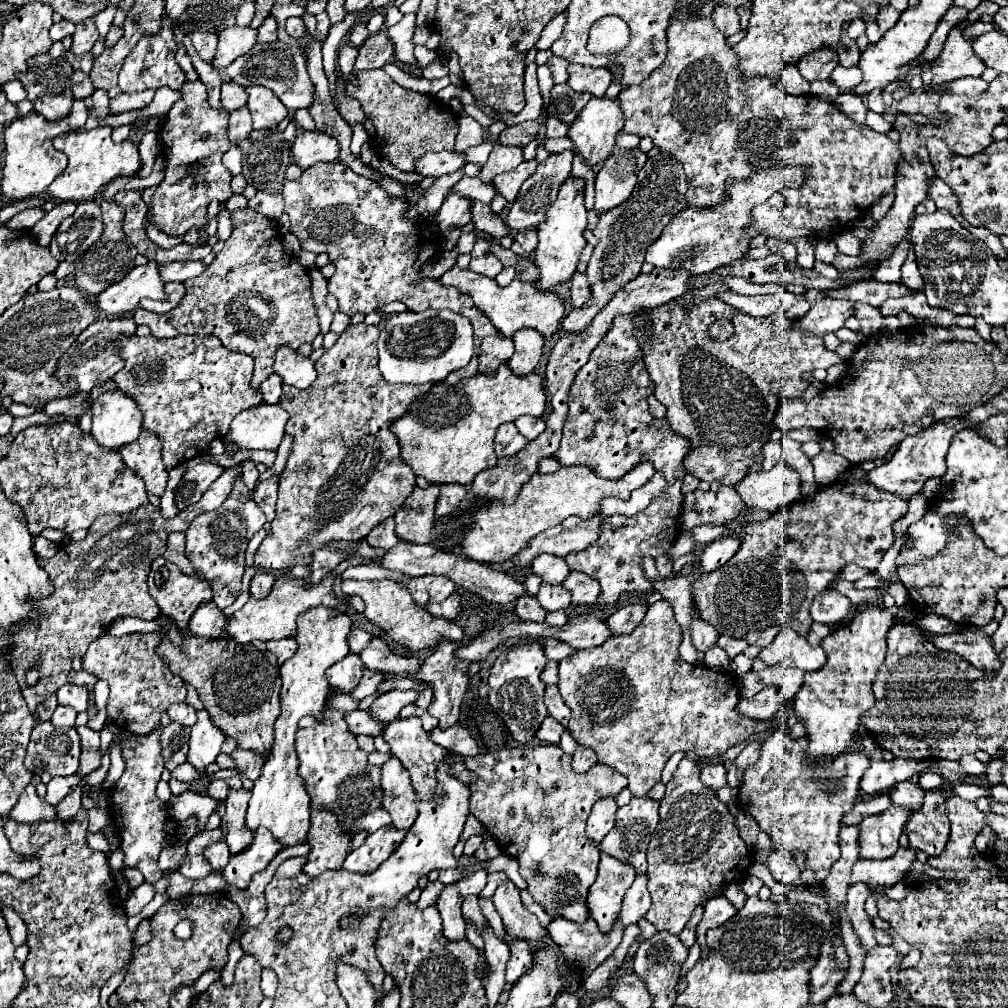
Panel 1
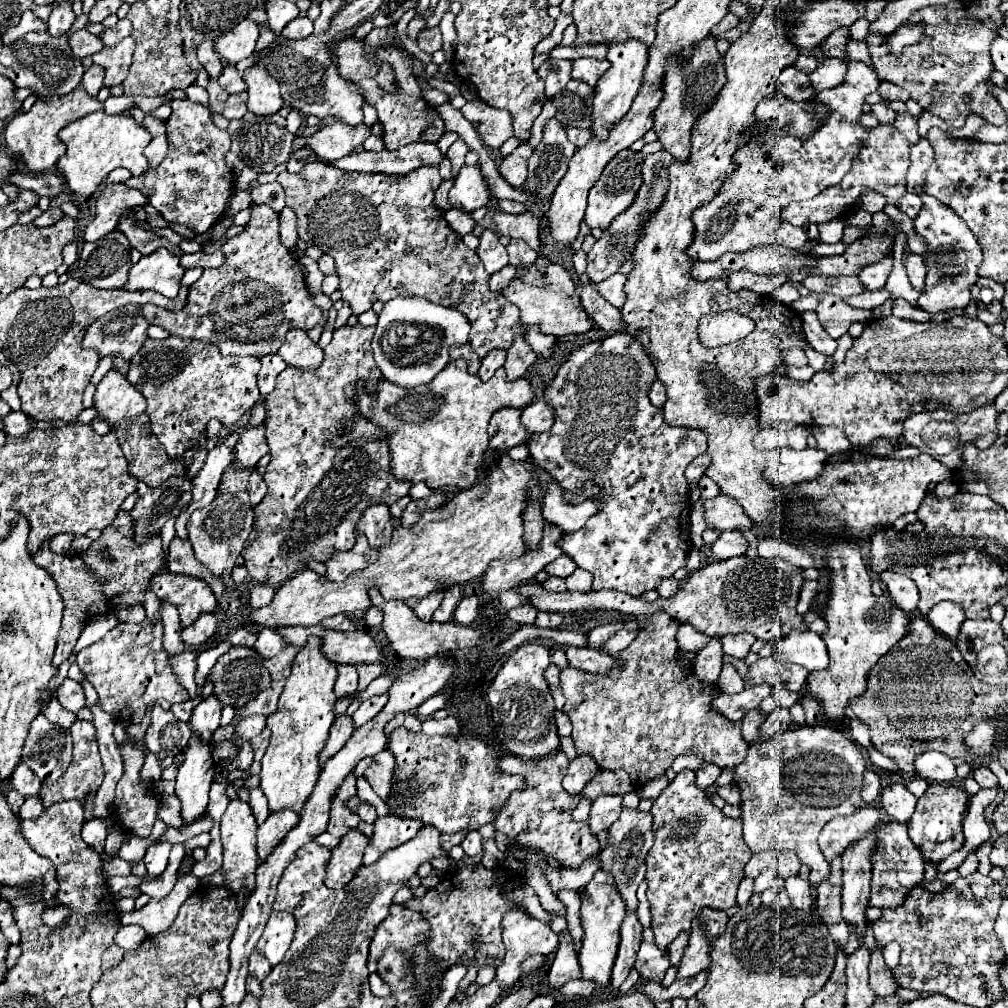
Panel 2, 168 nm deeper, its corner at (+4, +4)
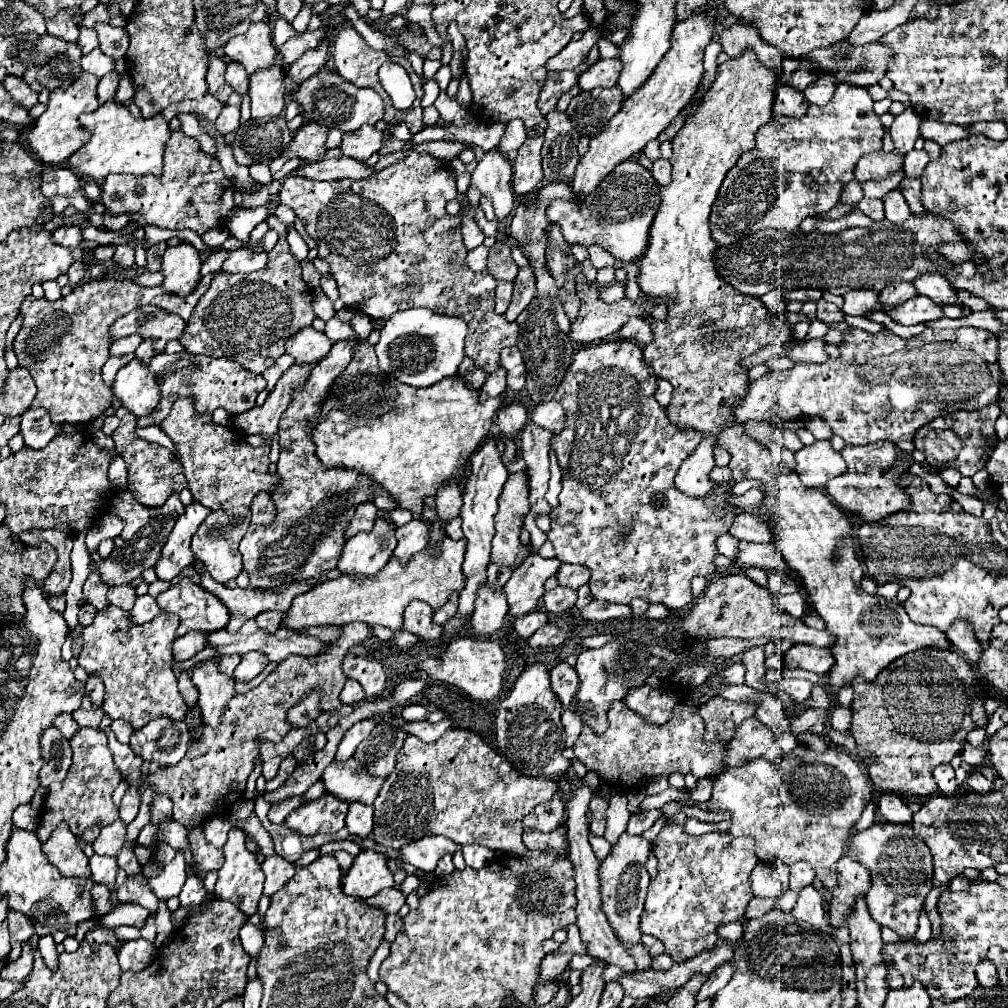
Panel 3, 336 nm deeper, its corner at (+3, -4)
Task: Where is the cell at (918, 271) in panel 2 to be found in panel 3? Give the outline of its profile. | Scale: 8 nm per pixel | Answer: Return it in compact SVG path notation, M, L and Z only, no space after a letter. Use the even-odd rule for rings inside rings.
M929 272L919 276L915 282L915 288L919 290L921 296L931 298L935 304L959 304L959 296L957 292L949 286L949 282L937 274L937 272Z

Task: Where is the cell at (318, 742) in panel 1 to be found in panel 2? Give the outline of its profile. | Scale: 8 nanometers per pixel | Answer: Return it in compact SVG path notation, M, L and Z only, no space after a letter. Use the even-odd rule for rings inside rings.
M358 802L356 806L352 806L352 810L354 810L364 822L374 824L374 820L376 820L376 808L374 808L372 804L368 804L368 802Z

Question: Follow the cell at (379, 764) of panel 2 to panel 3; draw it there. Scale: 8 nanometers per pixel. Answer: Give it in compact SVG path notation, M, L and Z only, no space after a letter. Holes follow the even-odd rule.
M355 758L347 762L331 762L321 776L325 792L333 794L343 802L363 802L373 804L383 778L371 778Z

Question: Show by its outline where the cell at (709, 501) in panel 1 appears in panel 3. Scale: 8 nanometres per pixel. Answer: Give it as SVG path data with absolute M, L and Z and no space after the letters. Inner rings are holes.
M751 512L737 515L729 534L747 542L773 542L773 528L769 528L761 516Z

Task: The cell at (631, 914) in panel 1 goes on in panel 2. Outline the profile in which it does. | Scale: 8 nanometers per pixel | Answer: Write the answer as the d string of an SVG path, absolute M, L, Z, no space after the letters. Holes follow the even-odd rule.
M626 912L624 920L620 924L618 956L616 956L616 962L614 962L614 968L612 968L612 978L610 978L610 984L614 988L618 988L626 980L628 970L634 966L636 952L638 952L638 946L642 942L640 932L642 932L642 926L638 922L638 914L636 912Z

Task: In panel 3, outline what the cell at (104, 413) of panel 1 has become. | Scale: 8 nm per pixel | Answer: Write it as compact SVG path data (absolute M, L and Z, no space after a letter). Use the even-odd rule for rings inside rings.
M137 358L117 372L113 390L115 396L121 398L123 406L137 418L153 412L159 404L157 376L153 376L153 372L149 372L149 368Z

